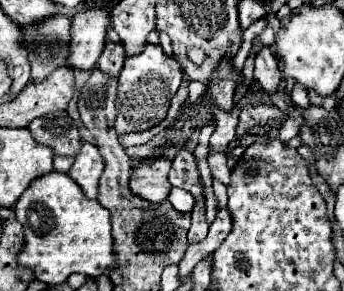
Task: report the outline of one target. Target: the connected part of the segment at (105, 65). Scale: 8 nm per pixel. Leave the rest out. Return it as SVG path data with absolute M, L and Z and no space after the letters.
M106 42L104 46L104 52L102 56L98 58L98 66L104 74L110 74L110 76L118 76L118 72L122 70L124 66L124 48L118 44L118 42Z

